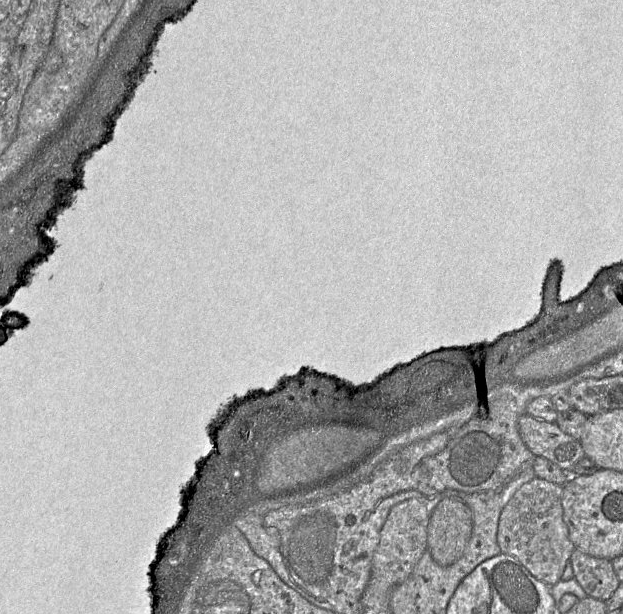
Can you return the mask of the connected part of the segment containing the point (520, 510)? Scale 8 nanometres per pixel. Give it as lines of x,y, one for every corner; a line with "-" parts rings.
540,478
522,485
502,509
496,534
502,554
516,558
538,581
553,586
561,580
575,547
563,520
563,486

